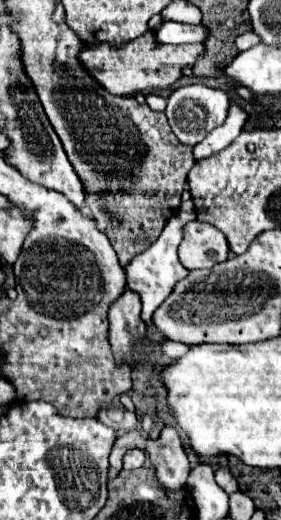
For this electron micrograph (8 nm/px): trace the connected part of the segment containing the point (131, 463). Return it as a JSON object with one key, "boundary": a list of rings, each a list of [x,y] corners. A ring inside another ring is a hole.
{"boundary":[[[131,449],[123,457],[123,467],[125,469],[137,469],[143,465],[143,461],[145,461],[145,453],[141,449]]]}

